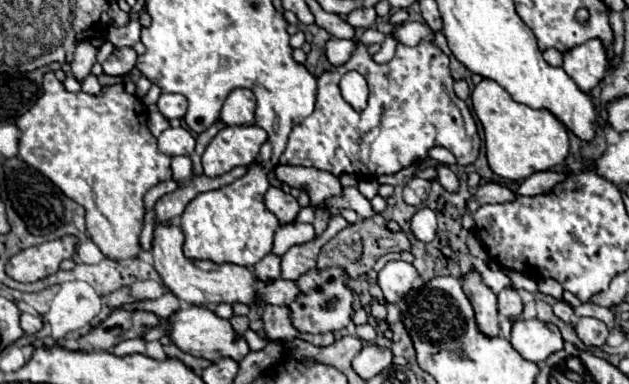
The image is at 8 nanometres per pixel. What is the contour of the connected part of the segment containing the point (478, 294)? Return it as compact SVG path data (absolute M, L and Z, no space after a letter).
M470 270L468 274L462 276L462 288L474 306L480 332L486 332L486 336L498 336L500 324L498 324L496 294L482 282L476 270Z

